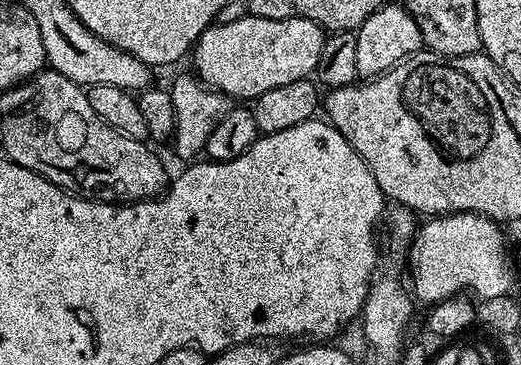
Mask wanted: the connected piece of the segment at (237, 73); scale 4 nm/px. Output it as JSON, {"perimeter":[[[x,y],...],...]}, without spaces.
{"perimeter":[[[246,16],[244,18],[238,18],[232,22],[219,22],[218,24],[212,24],[208,26],[207,31],[202,34],[193,47],[193,58],[195,54],[195,70],[200,82],[204,87],[212,90],[219,91],[220,94],[226,94],[228,98],[232,100],[238,100],[238,98],[248,98],[248,100],[254,100],[259,98],[265,92],[269,92],[269,88],[281,88],[281,84],[293,84],[293,80],[301,80],[302,78],[311,78],[317,68],[317,60],[321,56],[321,44],[325,37],[325,31],[318,22],[309,20],[308,18],[286,18],[285,20],[269,20],[268,18],[252,18]]]}

